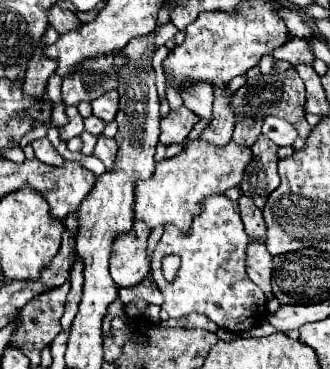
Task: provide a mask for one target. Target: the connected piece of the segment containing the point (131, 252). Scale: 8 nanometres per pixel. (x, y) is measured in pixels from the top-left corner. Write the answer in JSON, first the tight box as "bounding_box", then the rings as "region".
{"bounding_box":[110,223,150,287],"region":[[[134,223],[132,231],[114,241],[110,257],[110,275],[118,287],[134,287],[150,275],[146,259],[146,239],[150,229],[144,223]]]}

